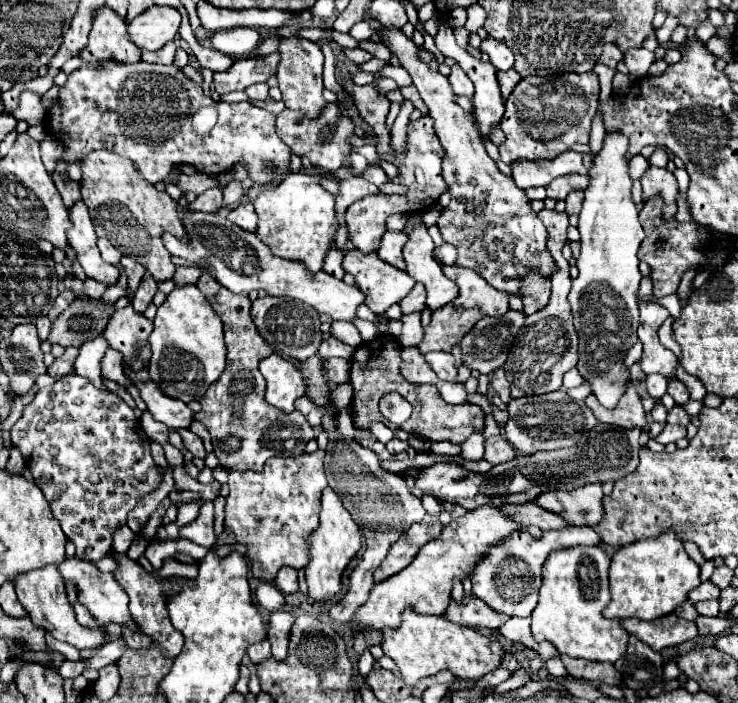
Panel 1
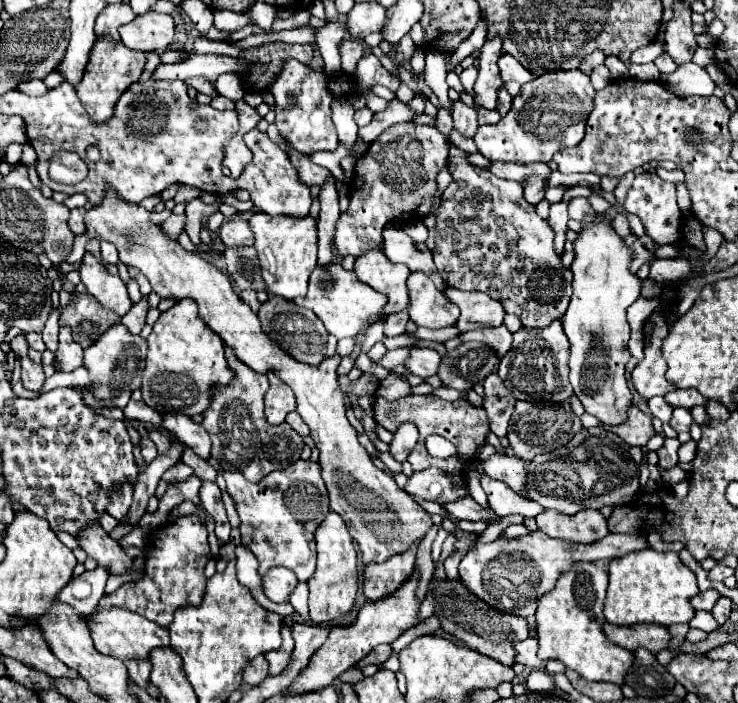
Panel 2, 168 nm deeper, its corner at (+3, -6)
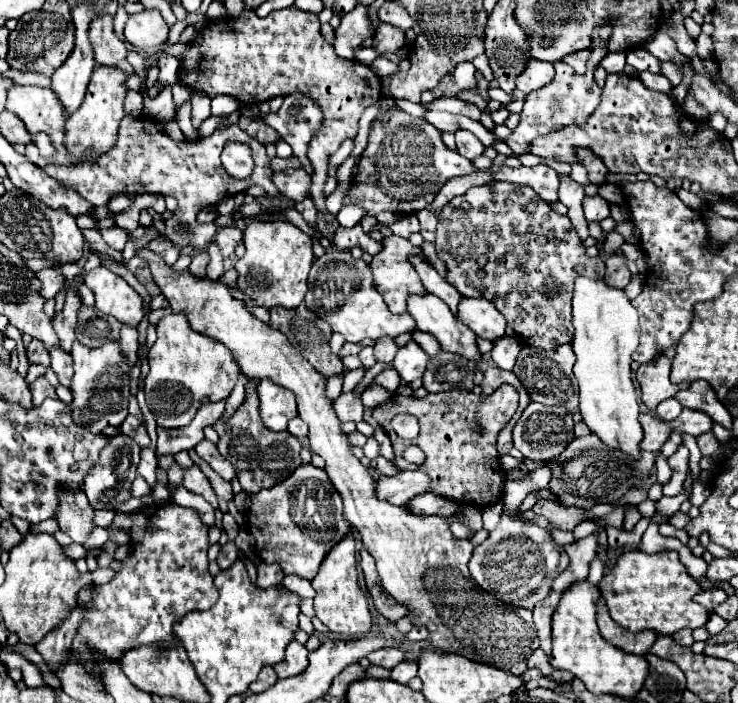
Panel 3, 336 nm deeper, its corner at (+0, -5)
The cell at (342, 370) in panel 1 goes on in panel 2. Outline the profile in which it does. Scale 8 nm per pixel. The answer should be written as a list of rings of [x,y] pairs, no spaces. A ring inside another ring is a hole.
[[[338,375],[338,383],[344,393],[354,391],[356,395],[372,395],[378,387],[378,379],[372,375],[362,375],[358,381],[350,381],[346,375]]]

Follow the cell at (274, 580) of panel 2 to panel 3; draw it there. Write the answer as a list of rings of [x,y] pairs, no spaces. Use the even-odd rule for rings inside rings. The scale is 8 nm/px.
[[[263,560],[257,562],[257,586],[259,588],[269,588],[269,586],[281,584],[283,576],[285,574],[279,568],[279,564],[265,564]]]

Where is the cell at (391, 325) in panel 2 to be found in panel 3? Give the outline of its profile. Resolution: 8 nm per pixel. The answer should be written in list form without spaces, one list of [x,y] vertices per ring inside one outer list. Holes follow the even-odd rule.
[[[377,340],[375,344],[375,360],[377,362],[391,362],[395,358],[395,350],[397,350],[397,344],[391,340]]]

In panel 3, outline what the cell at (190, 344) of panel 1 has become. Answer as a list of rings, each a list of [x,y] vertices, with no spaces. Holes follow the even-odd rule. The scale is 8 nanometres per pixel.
[[[169,314],[159,320],[157,340],[149,350],[149,366],[151,372],[143,388],[145,400],[157,420],[157,428],[165,430],[187,426],[201,404],[229,398],[239,376],[239,366],[231,360],[231,352],[209,336],[195,334],[183,314]]]

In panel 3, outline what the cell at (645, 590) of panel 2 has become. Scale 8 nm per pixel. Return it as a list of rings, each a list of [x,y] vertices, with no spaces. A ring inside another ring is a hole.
[[[629,550],[621,554],[613,570],[603,576],[599,590],[607,602],[611,618],[631,632],[653,630],[657,634],[675,634],[681,628],[701,628],[709,620],[709,610],[693,602],[693,596],[703,592],[703,588],[697,580],[687,576],[687,570],[675,552],[647,554]]]

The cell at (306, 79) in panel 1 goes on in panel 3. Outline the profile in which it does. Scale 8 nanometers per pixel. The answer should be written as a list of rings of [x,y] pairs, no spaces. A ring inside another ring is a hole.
[[[299,92],[295,96],[287,96],[277,114],[261,114],[257,105],[253,104],[251,114],[275,128],[293,148],[293,156],[299,158],[301,168],[307,174],[313,174],[311,162],[307,160],[307,140],[311,140],[311,136],[315,136],[315,132],[319,130],[319,118],[323,114],[319,108],[315,108],[315,104],[311,104],[311,100],[307,100],[307,96],[299,96]]]

